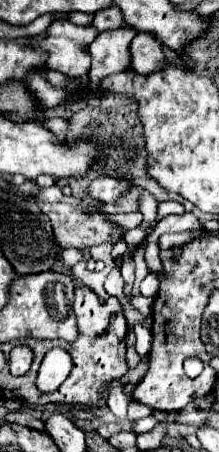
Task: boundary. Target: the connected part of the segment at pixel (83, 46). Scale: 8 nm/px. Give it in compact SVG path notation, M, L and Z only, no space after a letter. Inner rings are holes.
M53 20L45 34L27 38L31 46L47 54L45 72L59 70L71 78L81 78L89 72L89 44L99 32L91 26L77 26L69 20Z

